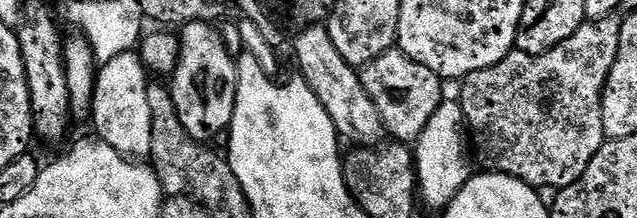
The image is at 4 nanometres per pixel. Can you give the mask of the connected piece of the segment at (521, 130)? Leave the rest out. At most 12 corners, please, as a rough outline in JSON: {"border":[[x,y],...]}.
{"border":[[621,20],[464,76],[489,168],[537,189],[605,146]]}

